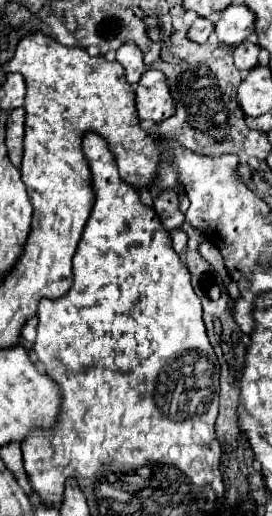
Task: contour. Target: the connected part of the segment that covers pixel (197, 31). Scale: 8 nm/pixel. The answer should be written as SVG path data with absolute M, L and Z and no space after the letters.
M197 17L195 23L191 25L189 29L189 39L197 41L197 43L205 43L211 35L211 31L215 29L215 23L211 19L205 19L205 17Z

